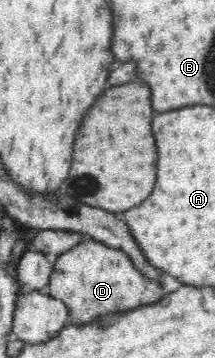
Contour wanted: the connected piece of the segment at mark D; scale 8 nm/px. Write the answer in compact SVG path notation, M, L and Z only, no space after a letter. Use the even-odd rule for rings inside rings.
M61 229L41 230L32 238L31 244L29 245L36 252L43 253L46 259L53 265L53 272L45 292L50 296L54 296L56 299L61 299L66 304L67 310L69 311L66 326L92 323L97 317L112 315L120 311L130 311L134 307L153 304L165 296L161 284L144 277L144 275L140 275L140 271L132 265L133 261L128 259L128 254L122 253L118 248L108 247L104 243L92 239L85 240L83 234Z

